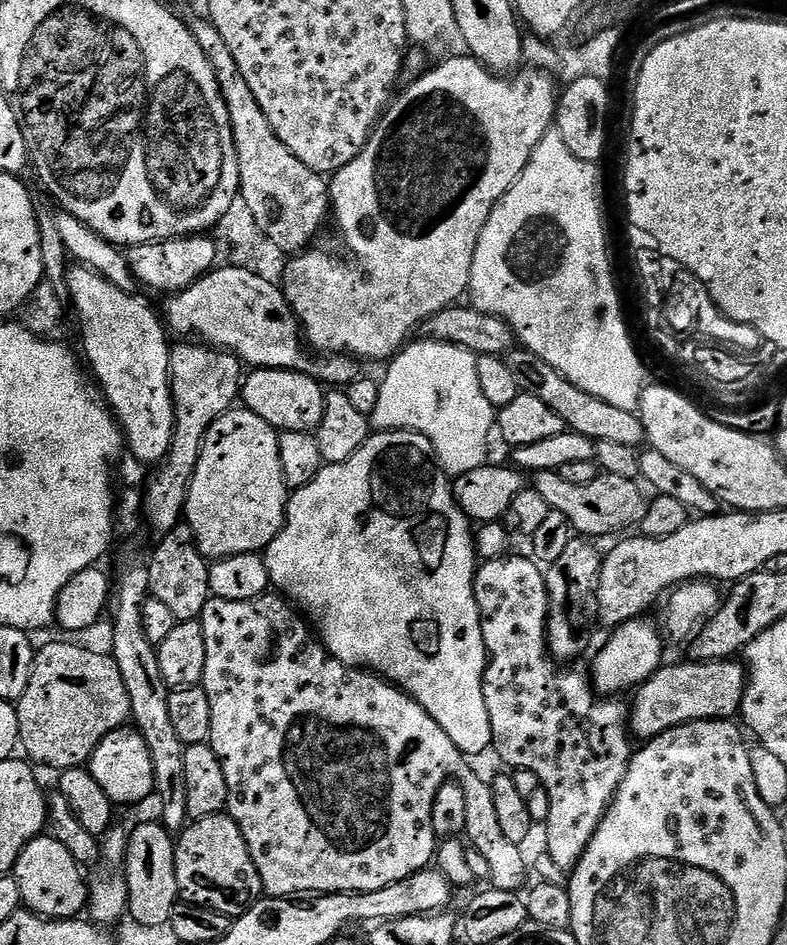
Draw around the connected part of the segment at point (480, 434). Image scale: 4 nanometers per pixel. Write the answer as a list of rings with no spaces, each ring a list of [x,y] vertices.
[[[423,339],[417,344],[405,343],[391,357],[384,380],[379,381],[378,402],[370,424],[376,430],[422,434],[430,442],[439,467],[455,478],[466,470],[480,468],[489,459],[488,431],[493,431],[494,420],[488,417],[490,405],[478,386],[476,353],[457,344]]]

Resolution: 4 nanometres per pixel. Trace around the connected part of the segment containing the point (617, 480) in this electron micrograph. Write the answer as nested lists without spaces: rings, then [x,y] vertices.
[[[559,471],[538,472],[534,476],[534,486],[538,490],[538,494],[542,494],[542,498],[546,501],[549,510],[558,514],[566,514],[569,525],[573,529],[577,528],[579,535],[584,538],[596,538],[592,536],[608,536],[611,532],[619,530],[623,524],[628,524],[637,519],[638,509],[641,507],[640,492],[636,489],[638,486],[636,480],[627,480],[618,474],[610,474],[604,472],[598,474],[593,480],[588,482],[566,482],[566,478],[562,478]]]

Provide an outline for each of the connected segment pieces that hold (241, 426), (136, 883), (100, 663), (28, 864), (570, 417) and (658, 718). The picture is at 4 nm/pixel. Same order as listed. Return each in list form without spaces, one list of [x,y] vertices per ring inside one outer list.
[[[233,406],[215,420],[204,436],[200,457],[192,479],[188,481],[188,501],[183,515],[196,536],[196,545],[209,561],[224,560],[238,554],[260,554],[284,527],[290,489],[284,482],[282,464],[278,458],[278,432],[243,406]]]
[[[163,823],[140,824],[126,836],[122,875],[128,887],[127,915],[133,920],[154,926],[169,923],[172,917],[172,906],[177,903],[176,875],[174,858],[176,846],[173,833]]]
[[[48,644],[37,651],[26,694],[22,694],[16,704],[16,713],[20,731],[19,747],[28,751],[27,759],[37,765],[49,764],[55,770],[87,765],[98,742],[116,728],[125,727],[132,715],[126,682],[122,682],[116,661],[111,655],[91,652],[80,644]]]
[[[50,834],[35,836],[18,854],[14,869],[23,907],[38,916],[47,916],[49,920],[71,920],[79,917],[85,911],[89,889],[86,876],[84,880],[80,872],[83,872],[81,864],[73,858],[70,850],[66,850],[66,846],[62,846],[62,842],[58,842]]]
[[[523,346],[513,347],[503,359],[506,366],[510,366],[510,374],[514,374],[517,389],[525,396],[533,396],[546,402],[546,406],[550,406],[550,410],[554,410],[554,414],[562,418],[565,429],[582,434],[593,442],[619,442],[622,446],[635,450],[645,443],[644,427],[633,409],[610,406],[610,402],[602,402],[602,398],[586,394],[586,390],[570,382],[562,373],[556,372],[550,362],[542,362],[542,358]]]
[[[733,658],[691,659],[685,664],[665,663],[635,689],[632,708],[646,727],[663,730],[689,720],[720,718],[731,710],[732,699],[737,691],[738,696],[746,676],[745,671],[740,670],[739,662]]]

